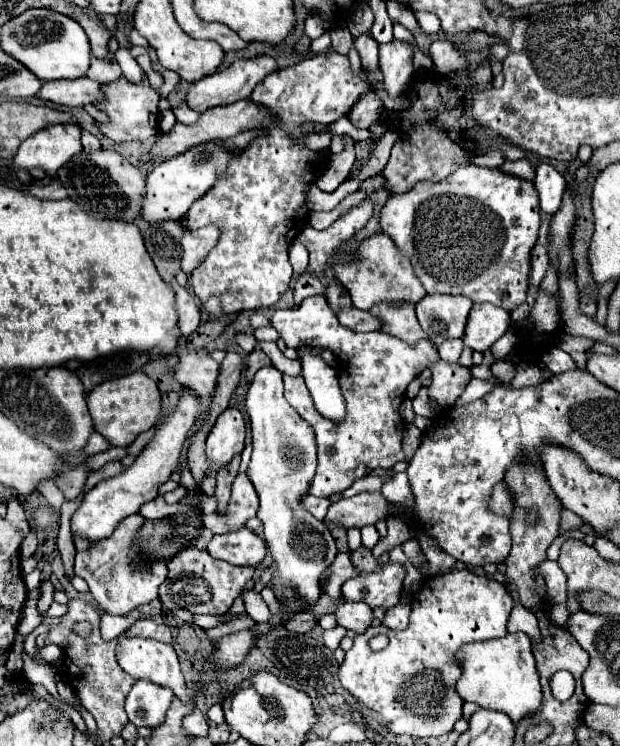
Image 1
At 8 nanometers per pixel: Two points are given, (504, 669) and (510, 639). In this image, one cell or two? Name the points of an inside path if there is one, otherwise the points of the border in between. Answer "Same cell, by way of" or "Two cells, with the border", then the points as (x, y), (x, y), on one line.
Same cell, by way of (510, 654)

